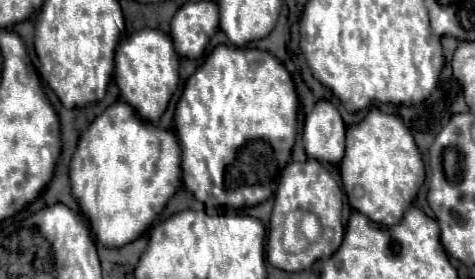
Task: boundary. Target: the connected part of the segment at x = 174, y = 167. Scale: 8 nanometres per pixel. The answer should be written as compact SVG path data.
M116 102L80 136L70 162L72 194L98 242L124 246L145 234L180 186L180 144L174 132L142 120L126 102Z

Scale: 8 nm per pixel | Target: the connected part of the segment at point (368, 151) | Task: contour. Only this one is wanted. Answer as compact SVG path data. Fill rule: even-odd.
M372 108L362 122L346 130L346 154L340 164L340 174L354 210L380 226L394 226L402 220L402 214L424 182L424 164L402 118ZM356 190L360 190L360 196L356 196Z

